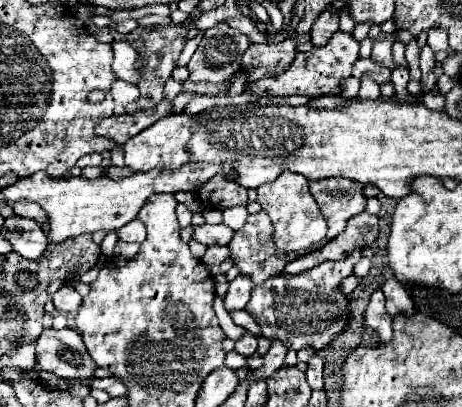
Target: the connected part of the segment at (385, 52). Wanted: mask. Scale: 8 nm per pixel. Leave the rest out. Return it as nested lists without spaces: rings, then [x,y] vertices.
[[[380,34],[376,40],[374,40],[374,48],[372,48],[372,60],[386,66],[386,68],[394,68],[394,60],[392,60],[392,44],[394,44],[394,36],[392,34]]]

